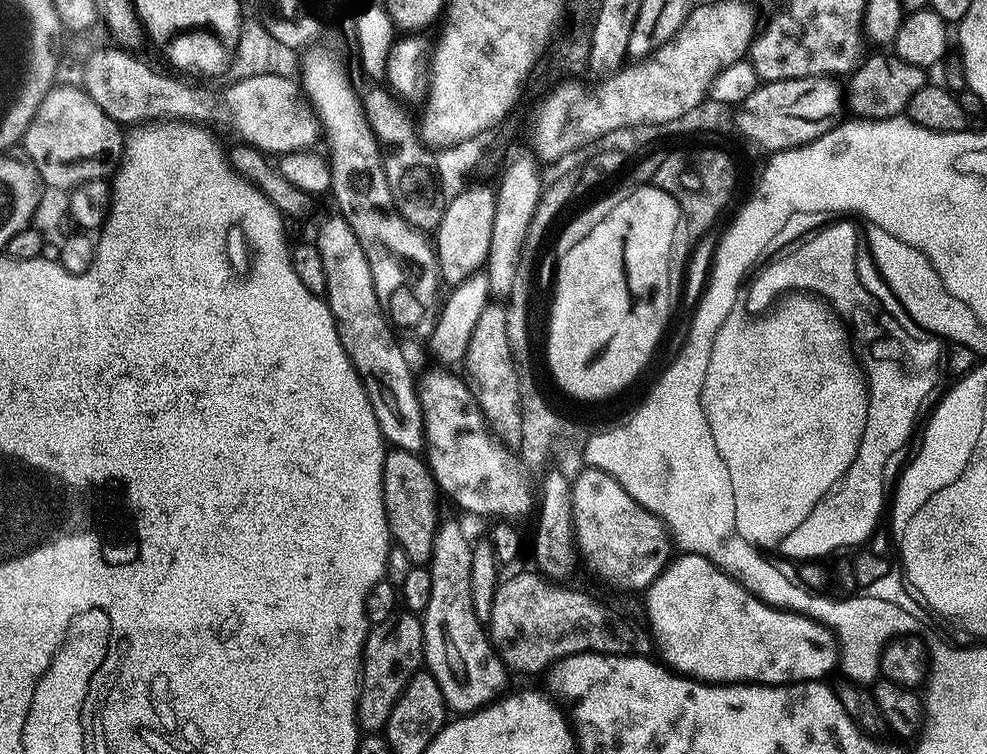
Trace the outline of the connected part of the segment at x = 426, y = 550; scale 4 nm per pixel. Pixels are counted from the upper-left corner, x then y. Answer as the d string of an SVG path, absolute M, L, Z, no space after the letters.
M385 451L382 490L391 539L399 548L406 550L413 565L427 565L432 556L437 527L442 520L439 510L436 509L436 479L433 478L427 463L414 452Z

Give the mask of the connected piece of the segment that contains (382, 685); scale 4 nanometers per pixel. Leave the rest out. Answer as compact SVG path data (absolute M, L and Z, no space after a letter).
M400 610L385 624L377 624L369 631L364 641L356 702L356 722L365 733L376 734L385 728L408 679L421 671L424 663L423 626L419 615Z

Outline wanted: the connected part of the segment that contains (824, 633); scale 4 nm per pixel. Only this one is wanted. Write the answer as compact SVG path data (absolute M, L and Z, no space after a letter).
M680 554L677 555L678 558L676 560L675 558L669 559L668 565L660 571L658 574L656 580L649 584L646 591L643 593L644 596L644 612L646 615L648 615L648 621L646 621L646 627L654 641L654 648L655 651L658 653L660 651L659 659L663 661L667 667L671 668L673 672L689 677L693 680L698 680L701 682L707 682L709 684L762 684L762 685L769 685L769 684L803 684L805 682L816 682L819 681L821 678L824 678L824 675L827 674L828 671L831 670L831 668L835 669L838 664L838 645L836 642L836 637L830 628L825 628L824 625L818 623L817 620L811 620L809 616L801 616L798 612L789 612L782 608L774 608L771 604L765 604L764 601L758 599L754 594L750 594L748 591L745 590L743 586L741 586L740 583L738 583L737 580L734 578L730 578L728 574L720 567L718 567L717 564L711 564L709 560L707 560L704 556L694 556L694 555L687 555L687 554Z

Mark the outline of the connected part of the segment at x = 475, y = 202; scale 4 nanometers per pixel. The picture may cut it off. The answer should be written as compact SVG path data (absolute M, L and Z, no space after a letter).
M465 187L458 195L447 201L439 224L434 229L434 251L441 281L455 286L477 275L488 263L490 230L494 230L495 191L486 188Z

